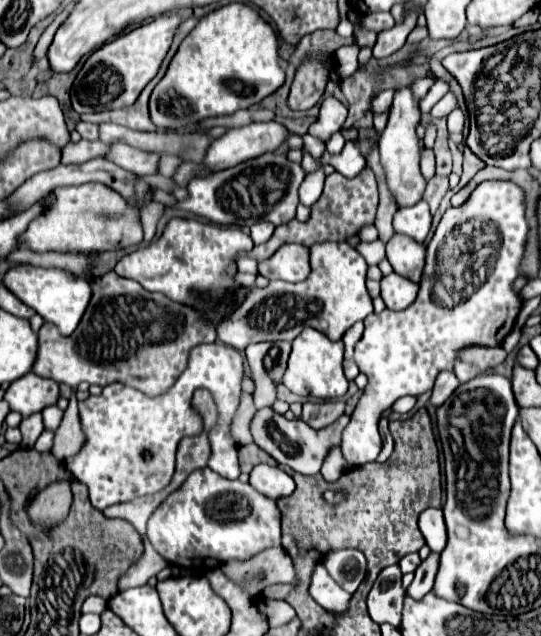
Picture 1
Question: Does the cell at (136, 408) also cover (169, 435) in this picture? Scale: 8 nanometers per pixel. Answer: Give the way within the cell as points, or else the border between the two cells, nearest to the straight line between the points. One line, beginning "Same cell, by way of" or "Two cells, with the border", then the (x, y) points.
Same cell, by way of (152, 419)

